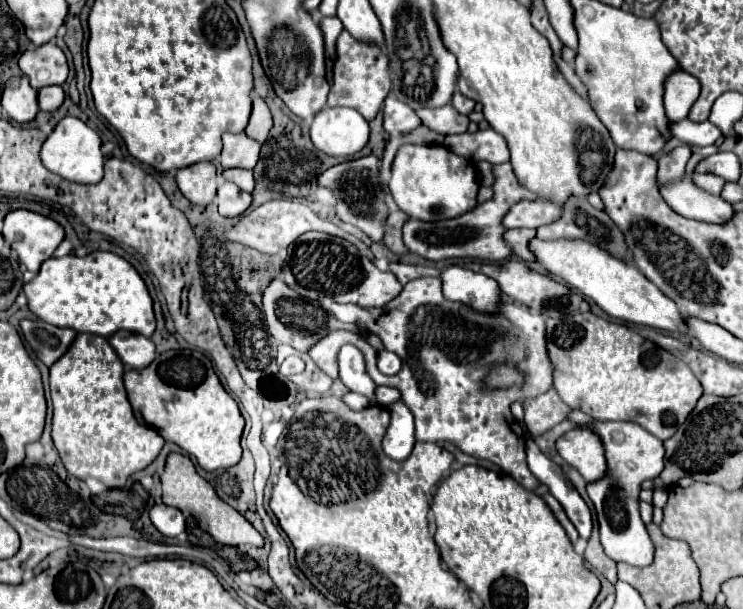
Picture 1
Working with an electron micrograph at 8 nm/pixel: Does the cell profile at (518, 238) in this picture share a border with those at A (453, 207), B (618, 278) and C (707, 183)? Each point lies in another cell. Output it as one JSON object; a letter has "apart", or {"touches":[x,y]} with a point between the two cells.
{"A":"apart","B":{"touches":[530,250]},"C":"apart"}

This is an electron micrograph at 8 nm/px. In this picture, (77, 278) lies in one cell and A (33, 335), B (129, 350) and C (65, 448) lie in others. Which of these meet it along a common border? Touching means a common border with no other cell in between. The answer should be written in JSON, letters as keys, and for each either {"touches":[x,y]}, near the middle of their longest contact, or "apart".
{"A":{"touches":[57,325]},"B":{"touches":[129,330]},"C":{"touches":[93,334]}}

